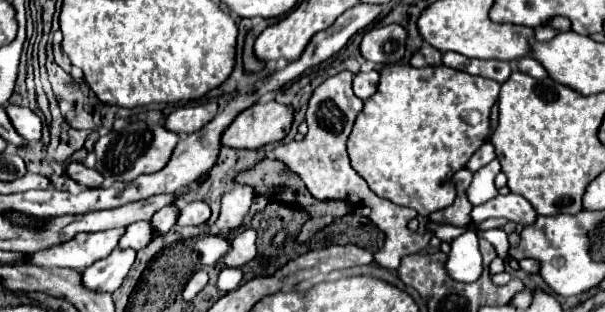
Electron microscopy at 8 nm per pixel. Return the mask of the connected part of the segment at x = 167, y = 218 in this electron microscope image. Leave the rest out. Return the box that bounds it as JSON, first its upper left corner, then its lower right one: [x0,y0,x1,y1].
[151,206,177,236]

